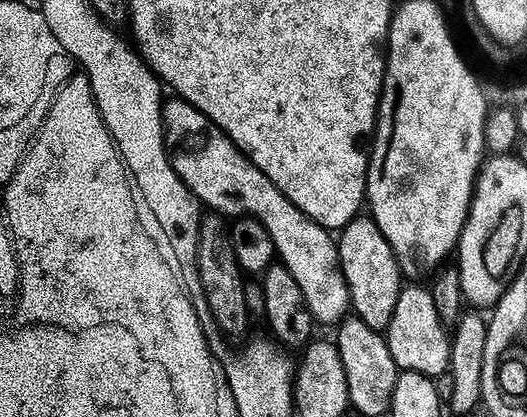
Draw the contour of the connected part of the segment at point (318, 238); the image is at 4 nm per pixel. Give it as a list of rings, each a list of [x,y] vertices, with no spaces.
[[[172,94],[169,97],[169,100],[167,97],[161,103],[160,117],[164,127],[164,153],[168,155],[168,165],[174,170],[174,174],[195,194],[205,209],[225,218],[251,218],[262,222],[266,234],[270,234],[279,263],[284,264],[286,270],[290,270],[291,276],[298,281],[302,298],[306,298],[306,306],[313,321],[317,325],[339,324],[349,315],[350,305],[346,278],[340,269],[340,255],[333,233],[302,214],[302,210],[298,210],[298,206],[294,206],[294,202],[290,202],[286,194],[282,194],[282,190],[278,190],[278,186],[274,186],[274,182],[270,182],[270,178],[266,178],[266,174],[262,174],[262,170],[258,170],[258,166],[254,166],[254,162],[250,162],[250,158],[242,150],[238,150],[238,146],[234,146],[231,138],[213,120],[206,118],[206,114],[202,114],[202,110],[190,106],[190,102],[178,95]]]

